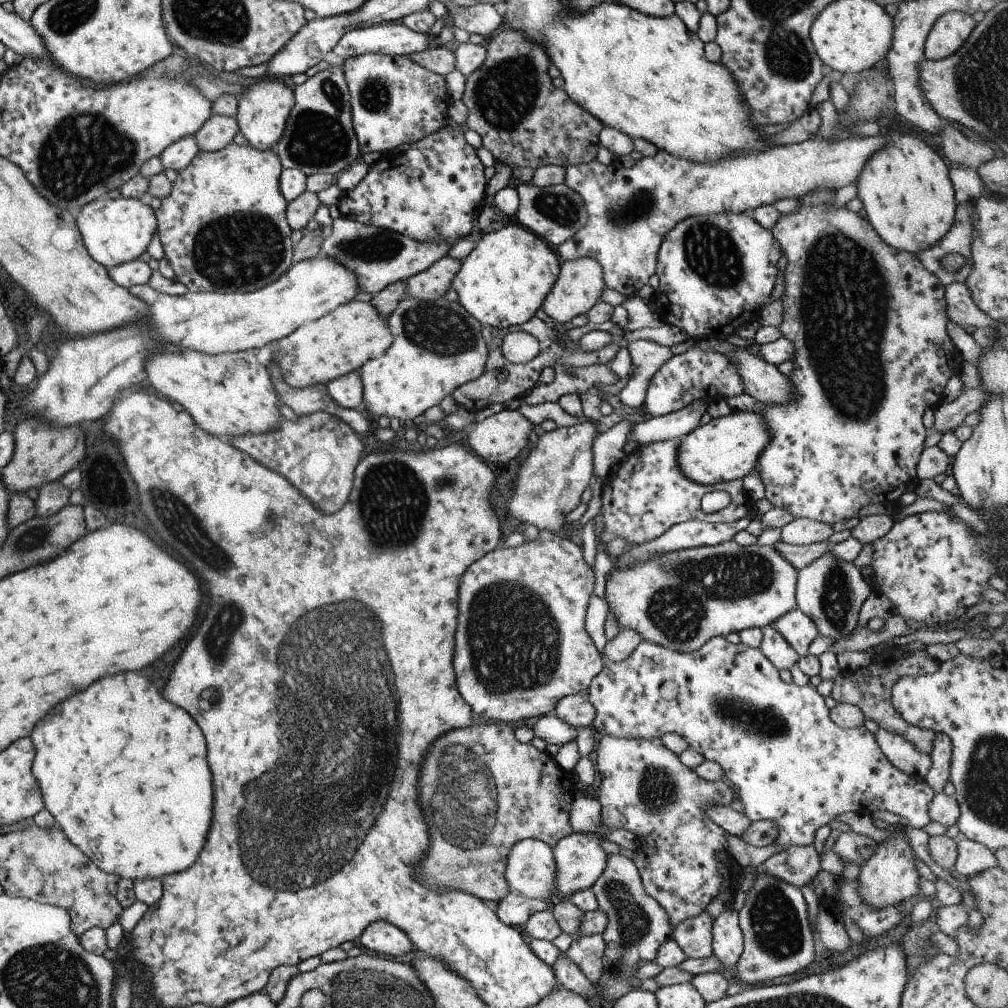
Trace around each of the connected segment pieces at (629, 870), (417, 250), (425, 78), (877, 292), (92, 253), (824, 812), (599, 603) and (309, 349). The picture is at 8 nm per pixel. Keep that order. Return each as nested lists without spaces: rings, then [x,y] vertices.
[[[607,854],[607,864],[604,872],[598,881],[592,886],[592,893],[595,895],[599,910],[609,921],[604,933],[601,935],[605,941],[605,952],[602,958],[603,972],[597,984],[602,984],[604,988],[598,989],[600,996],[606,997],[615,1002],[626,993],[634,990],[637,980],[634,977],[636,968],[645,965],[647,962],[655,960],[656,953],[661,944],[672,938],[673,928],[671,927],[667,912],[644,890],[644,885],[638,872],[638,868],[632,859],[628,859],[622,854]]]
[[[342,216],[333,220],[332,233],[325,235],[318,257],[337,260],[357,274],[361,291],[377,293],[389,284],[406,281],[411,276],[430,268],[448,254],[451,244],[446,241],[420,242],[397,232],[385,231],[374,225],[365,225]]]
[[[368,52],[346,59],[342,70],[351,96],[353,127],[362,154],[387,154],[400,145],[415,143],[453,124],[448,116],[452,99],[444,75],[419,66],[406,55]]]
[[[829,189],[808,193],[798,199],[802,203],[801,210],[798,210],[796,214],[781,215],[776,226],[771,230],[788,257],[785,292],[782,296],[785,311],[779,330],[784,337],[795,344],[793,362],[796,363],[796,370],[790,378],[793,382],[793,391],[797,392],[797,396],[784,405],[759,404],[756,408],[757,412],[765,418],[771,432],[769,445],[761,452],[756,468],[761,481],[765,484],[765,498],[775,507],[788,509],[796,519],[808,517],[829,525],[858,516],[858,511],[871,502],[874,504],[881,502],[884,506],[899,505],[904,493],[914,491],[920,481],[917,475],[917,464],[925,449],[924,440],[929,432],[924,428],[922,415],[927,408],[934,410],[945,402],[944,387],[952,375],[960,372],[960,366],[964,363],[962,354],[946,331],[949,316],[946,308],[945,285],[935,274],[927,270],[916,253],[910,254],[908,251],[899,251],[897,248],[890,247],[868,219],[863,219],[857,213],[848,211],[846,207],[830,212],[828,206],[832,203],[834,194],[834,191]]]
[[[129,197],[95,199],[79,211],[75,222],[89,256],[107,270],[136,260],[147,250],[157,231],[155,211],[148,201]]]
[[[724,637],[711,638],[706,644],[693,653],[679,653],[670,649],[661,647],[650,641],[640,641],[640,644],[634,649],[630,658],[617,663],[604,661],[603,670],[597,675],[586,691],[588,701],[595,707],[595,718],[592,726],[603,736],[616,737],[619,739],[660,739],[666,733],[676,733],[686,739],[690,749],[696,749],[709,761],[720,764],[725,775],[728,776],[732,786],[739,788],[740,800],[744,805],[744,814],[754,822],[762,819],[768,819],[776,822],[779,832],[777,833],[778,843],[785,846],[785,849],[792,845],[807,847],[814,842],[814,834],[818,828],[829,824],[838,814],[842,812],[858,812],[858,814],[868,814],[876,810],[888,810],[894,814],[899,814],[902,818],[907,818],[910,826],[922,828],[931,822],[928,816],[928,805],[934,798],[935,792],[928,786],[925,780],[920,780],[916,775],[909,775],[898,770],[884,756],[880,745],[877,743],[874,733],[871,733],[864,727],[864,724],[844,729],[831,720],[830,709],[824,703],[824,697],[810,683],[806,685],[790,684],[782,681],[779,670],[772,664],[772,661],[758,648],[753,649],[744,643],[733,644]]]
[[[594,592],[589,597],[587,614],[585,615],[585,630],[590,636],[595,648],[604,658],[604,648],[607,640],[605,637],[605,621],[607,620],[610,607],[605,599],[596,596]]]
[[[355,300],[341,304],[317,321],[303,324],[282,340],[260,347],[257,359],[264,366],[276,363],[281,368],[286,383],[296,388],[304,388],[313,384],[326,385],[345,374],[359,371],[370,359],[381,357],[392,343],[393,336],[388,323],[381,317],[377,308],[370,301]]]

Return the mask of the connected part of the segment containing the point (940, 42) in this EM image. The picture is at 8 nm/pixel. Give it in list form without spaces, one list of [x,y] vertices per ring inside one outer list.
[[[965,12],[944,13],[931,26],[923,48],[925,58],[940,60],[954,54],[972,34],[977,25],[974,18]]]

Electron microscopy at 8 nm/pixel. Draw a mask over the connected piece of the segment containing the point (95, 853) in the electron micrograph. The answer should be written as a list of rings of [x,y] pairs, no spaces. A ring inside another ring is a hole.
[[[128,672],[128,674],[116,674],[110,678],[102,678],[96,684],[92,684],[86,692],[80,692],[66,702],[52,708],[50,714],[58,716],[44,716],[34,732],[32,740],[36,746],[36,758],[32,772],[38,781],[43,803],[54,816],[56,824],[63,830],[66,838],[77,846],[100,870],[130,880],[144,881],[147,879],[162,879],[163,877],[182,873],[190,869],[200,857],[208,836],[208,830],[212,822],[212,802],[214,802],[214,790],[212,790],[212,772],[208,768],[206,760],[206,740],[198,724],[192,720],[190,714],[186,714],[182,708],[166,702],[160,692],[150,684],[148,678]]]

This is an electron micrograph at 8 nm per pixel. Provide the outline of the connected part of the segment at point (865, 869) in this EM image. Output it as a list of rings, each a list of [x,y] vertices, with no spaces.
[[[899,835],[888,842],[878,843],[876,852],[860,866],[857,891],[861,899],[873,909],[883,909],[904,904],[912,896],[918,895],[920,876],[914,863],[914,855],[904,836]]]

